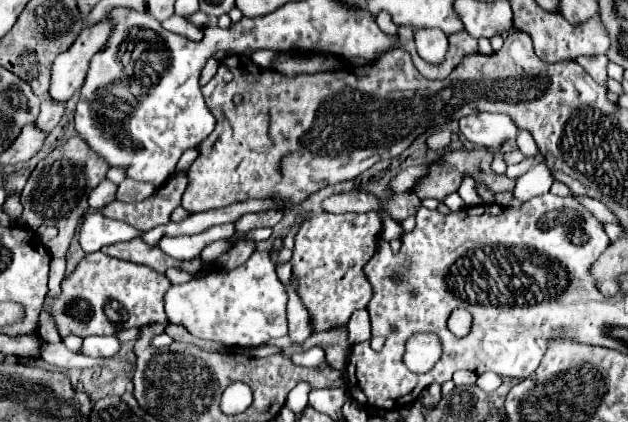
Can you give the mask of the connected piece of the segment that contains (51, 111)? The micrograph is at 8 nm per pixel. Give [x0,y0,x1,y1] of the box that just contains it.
[36,98,66,132]

